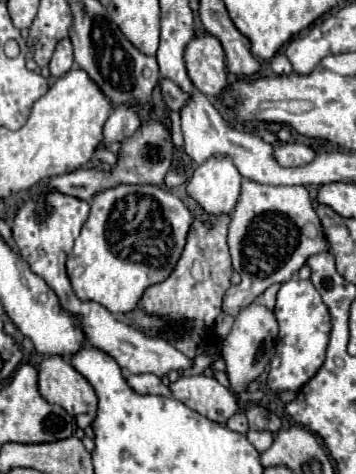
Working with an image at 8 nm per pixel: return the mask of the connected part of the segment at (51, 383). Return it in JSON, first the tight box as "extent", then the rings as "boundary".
{"extent":[38,357,98,417],"boundary":[[[46,357],[40,367],[38,367],[38,389],[40,395],[54,405],[60,405],[62,409],[66,409],[72,417],[86,413],[86,415],[96,415],[96,407],[98,407],[98,397],[92,389],[92,385],[70,365],[70,361],[66,361],[64,357]]]}

